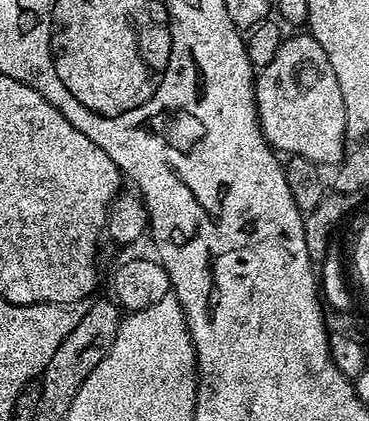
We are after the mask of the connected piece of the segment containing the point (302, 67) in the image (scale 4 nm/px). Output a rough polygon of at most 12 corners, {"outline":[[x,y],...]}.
{"outline":[[311,34],[255,76],[256,117],[285,156],[330,165],[345,109]]}

